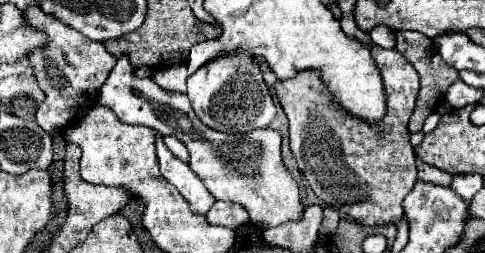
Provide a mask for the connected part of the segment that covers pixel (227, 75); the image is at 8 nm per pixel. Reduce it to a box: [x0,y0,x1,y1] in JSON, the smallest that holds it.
[187,53,275,133]

